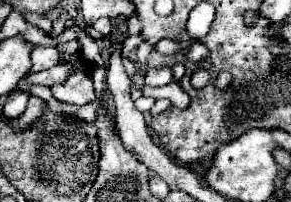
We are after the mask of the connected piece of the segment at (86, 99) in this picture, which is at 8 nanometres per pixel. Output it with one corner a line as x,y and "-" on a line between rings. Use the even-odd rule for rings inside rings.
60,54
62,62
72,62
76,66
76,72
64,82
64,84
56,84
52,86
52,92
58,100
68,102
68,104
76,104
76,106
84,106
84,104
92,104
98,102
100,104
100,94
96,94
94,86
92,86
92,70
94,64
86,62
82,56
72,56
72,54

